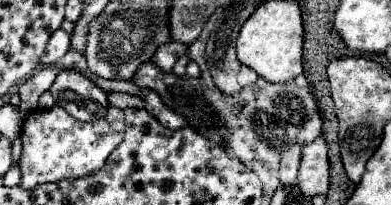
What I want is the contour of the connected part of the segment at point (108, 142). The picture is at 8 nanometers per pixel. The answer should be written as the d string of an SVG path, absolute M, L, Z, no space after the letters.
M61 106L51 110L35 110L27 116L21 132L23 152L21 152L21 186L33 188L47 182L59 182L65 178L81 178L99 170L109 154L121 144L125 134L123 112L115 106L109 106L105 118L97 122L81 122L69 116Z

